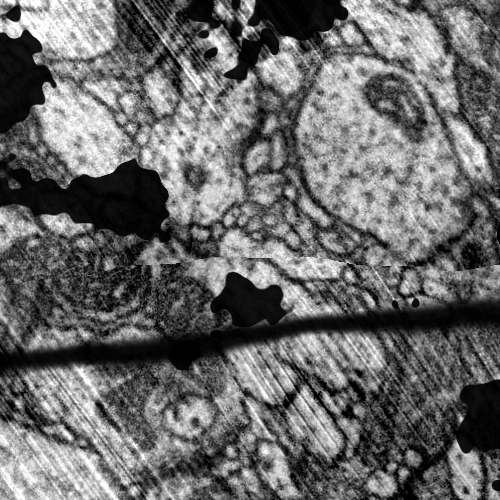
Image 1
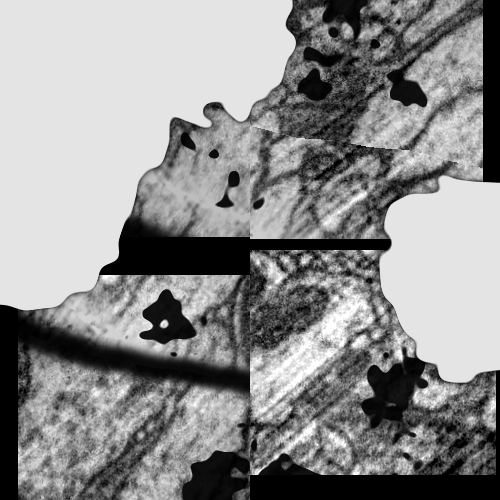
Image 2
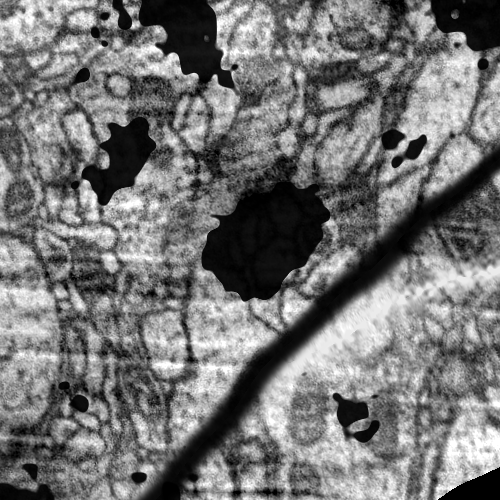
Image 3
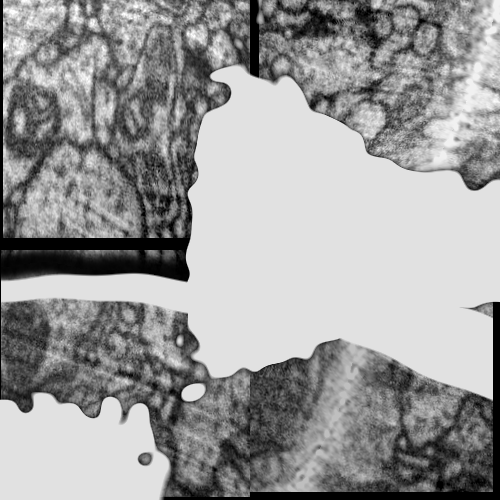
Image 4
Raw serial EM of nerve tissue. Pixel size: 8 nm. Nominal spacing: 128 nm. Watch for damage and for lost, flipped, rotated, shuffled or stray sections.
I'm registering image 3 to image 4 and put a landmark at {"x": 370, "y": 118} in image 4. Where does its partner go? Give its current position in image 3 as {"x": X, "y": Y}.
{"x": 218, "y": 110}

